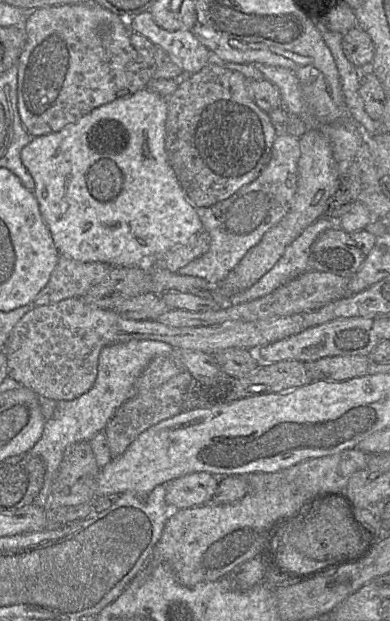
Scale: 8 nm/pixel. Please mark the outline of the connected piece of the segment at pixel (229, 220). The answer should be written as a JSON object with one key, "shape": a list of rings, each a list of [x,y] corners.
{"shape":[[[289,134],[277,135],[271,157],[264,171],[251,183],[244,185],[231,197],[206,208],[197,208],[203,225],[210,237],[208,251],[178,270],[178,274],[203,278],[216,284],[242,260],[246,253],[257,245],[262,237],[288,213],[298,187],[298,162],[300,159],[300,138]]]}

